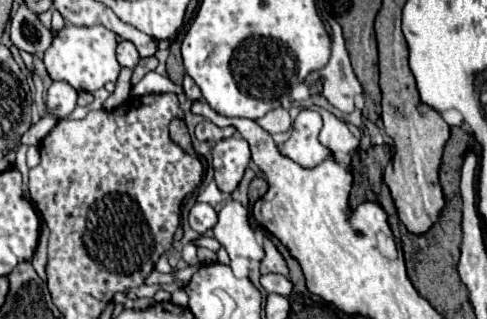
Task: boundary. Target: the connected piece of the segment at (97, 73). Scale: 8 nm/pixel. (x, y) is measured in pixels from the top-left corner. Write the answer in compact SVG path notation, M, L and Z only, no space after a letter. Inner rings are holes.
M66 23L60 29L44 55L44 65L48 75L56 81L68 81L76 91L96 91L102 89L108 81L118 79L118 61L116 61L116 39L114 33L102 25L94 27L76 27Z

